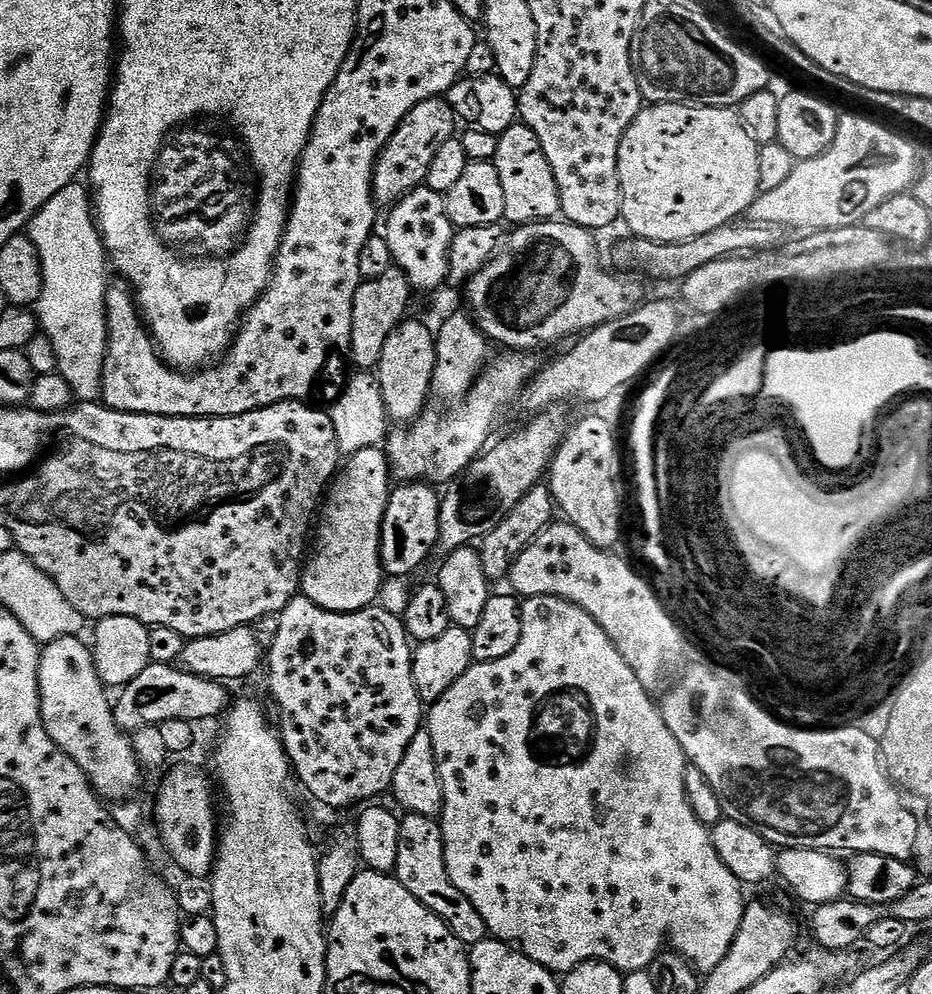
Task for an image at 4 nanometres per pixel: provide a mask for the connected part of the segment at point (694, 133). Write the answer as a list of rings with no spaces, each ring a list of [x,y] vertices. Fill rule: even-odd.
[[[656,102],[653,108],[641,107],[640,113],[634,118],[634,122],[624,131],[620,139],[618,150],[618,178],[620,179],[620,211],[623,223],[628,223],[628,228],[633,237],[658,242],[659,244],[677,244],[686,242],[690,238],[698,238],[698,234],[710,234],[710,230],[718,230],[718,226],[739,221],[752,207],[756,197],[760,195],[760,183],[758,182],[758,154],[760,145],[746,130],[746,126],[740,121],[740,113],[736,108],[710,108],[701,106],[695,102]]]

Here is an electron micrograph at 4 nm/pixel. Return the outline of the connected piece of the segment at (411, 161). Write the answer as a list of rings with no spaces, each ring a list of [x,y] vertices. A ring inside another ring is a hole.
[[[435,96],[426,102],[418,102],[406,118],[394,130],[392,137],[380,152],[372,171],[372,198],[380,206],[391,206],[415,188],[421,187],[427,181],[430,162],[434,153],[442,147],[442,142],[453,139],[457,135],[456,112],[448,104],[444,96]]]

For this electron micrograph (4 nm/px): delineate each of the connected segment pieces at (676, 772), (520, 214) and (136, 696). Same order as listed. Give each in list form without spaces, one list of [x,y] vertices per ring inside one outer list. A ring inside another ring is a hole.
[[[529,596],[521,603],[520,613],[522,613],[522,642],[518,642],[514,654],[506,654],[506,658],[498,658],[494,662],[486,662],[485,664],[473,663],[472,667],[466,670],[466,674],[462,674],[462,678],[458,678],[458,682],[454,682],[454,686],[450,686],[450,690],[446,690],[446,694],[442,694],[440,701],[431,705],[426,712],[426,730],[430,734],[430,742],[434,742],[434,758],[438,762],[440,781],[444,787],[444,811],[440,813],[438,819],[444,835],[446,870],[450,874],[450,882],[454,882],[454,886],[458,886],[458,890],[462,890],[465,898],[472,903],[474,910],[478,910],[478,914],[482,914],[482,922],[486,922],[489,933],[495,939],[503,940],[505,944],[510,944],[513,948],[519,948],[531,960],[538,962],[543,968],[549,968],[554,974],[567,974],[570,970],[577,968],[579,964],[586,963],[587,960],[601,960],[614,966],[622,974],[643,972],[651,969],[654,961],[660,957],[661,952],[665,951],[667,944],[664,943],[667,942],[671,932],[680,932],[680,945],[678,945],[680,955],[694,965],[697,973],[707,974],[722,962],[722,958],[726,958],[726,954],[742,926],[746,897],[744,897],[745,889],[742,887],[740,879],[734,874],[730,874],[730,870],[726,870],[718,850],[714,850],[709,825],[700,822],[690,806],[686,796],[686,782],[684,781],[689,763],[678,738],[674,738],[674,734],[666,726],[664,713],[658,707],[657,701],[655,704],[652,701],[655,699],[644,689],[642,682],[638,682],[634,670],[630,670],[630,666],[626,664],[626,658],[622,658],[622,654],[618,654],[614,642],[610,642],[606,630],[602,630],[602,626],[598,626],[598,622],[594,622],[594,618],[590,618],[590,614],[586,614],[586,610],[582,610],[571,604],[570,601],[557,596]]]
[[[515,122],[500,133],[499,138],[494,163],[498,178],[502,178],[502,195],[506,197],[504,220],[519,226],[557,219],[561,215],[558,182],[554,182],[554,170],[550,170],[550,162],[546,162],[538,134],[523,122]]]
[[[149,664],[138,678],[119,689],[114,700],[116,725],[123,732],[133,734],[144,725],[160,725],[171,720],[212,720],[215,716],[223,717],[230,707],[228,692],[223,683],[199,676],[193,672],[185,672],[179,666],[171,664]]]

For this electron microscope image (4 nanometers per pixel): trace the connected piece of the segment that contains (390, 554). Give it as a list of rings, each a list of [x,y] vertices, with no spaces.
[[[404,482],[393,487],[380,531],[380,563],[389,577],[418,571],[427,562],[432,548],[434,552],[439,545],[441,499],[441,493],[427,482]]]

